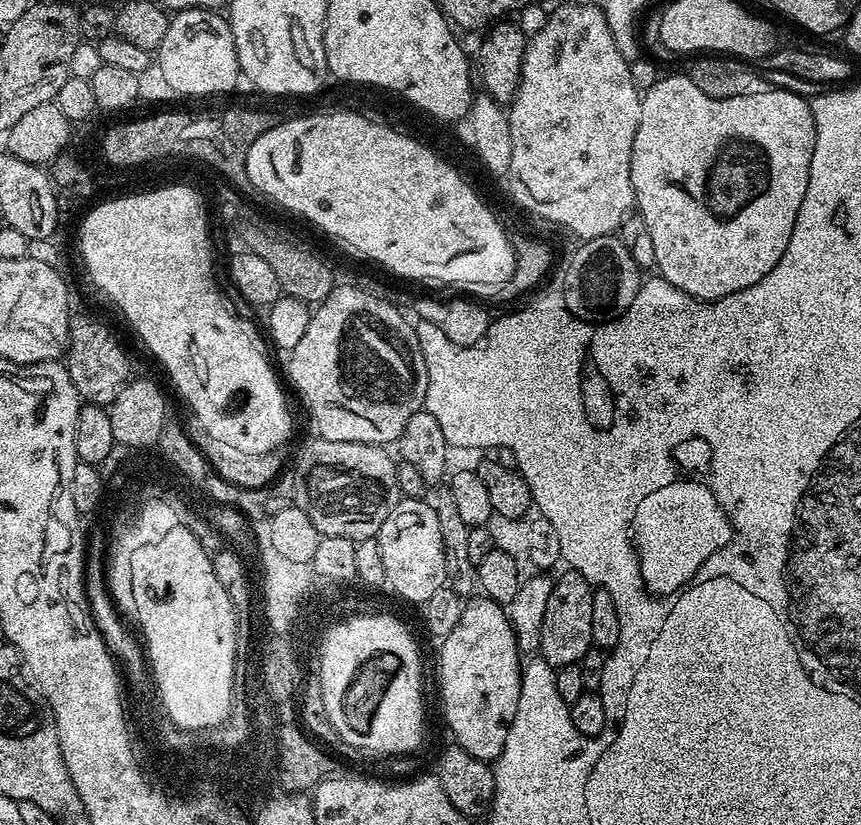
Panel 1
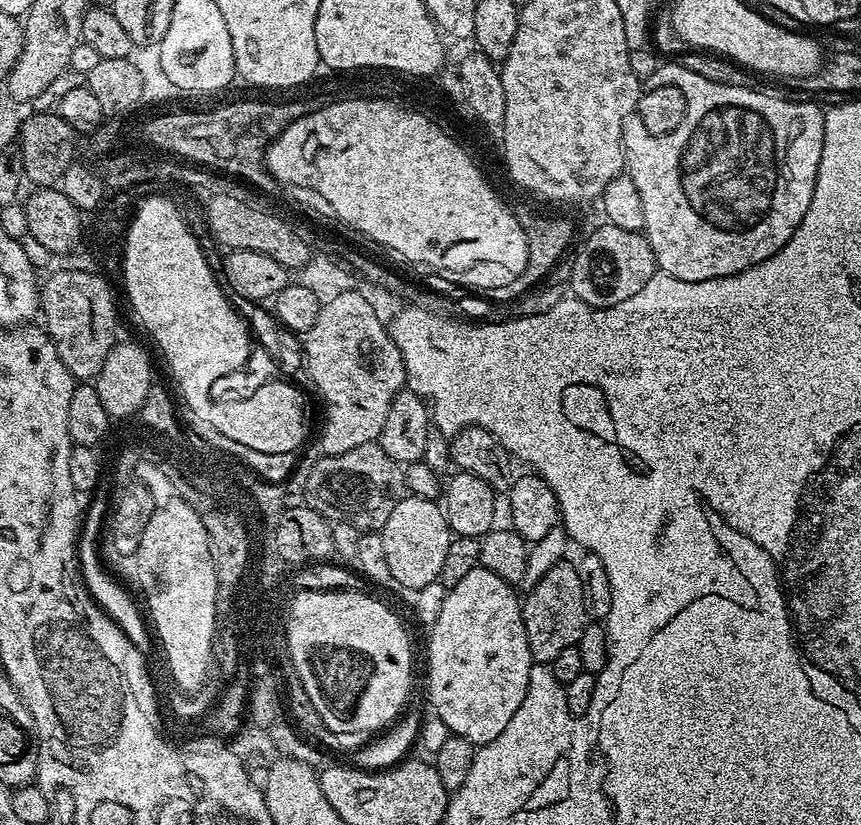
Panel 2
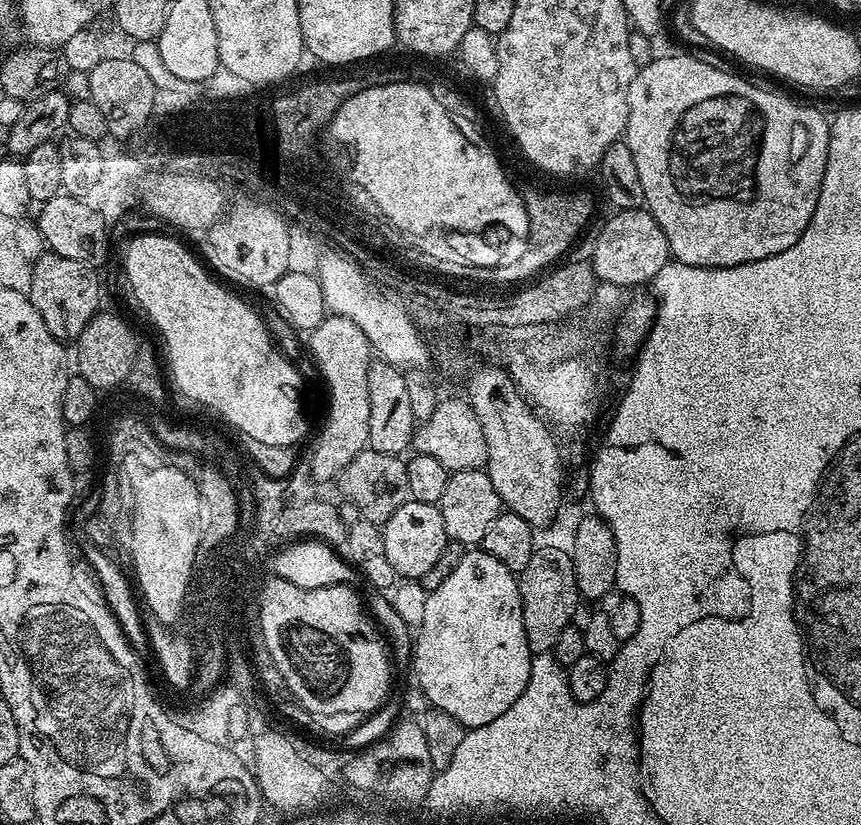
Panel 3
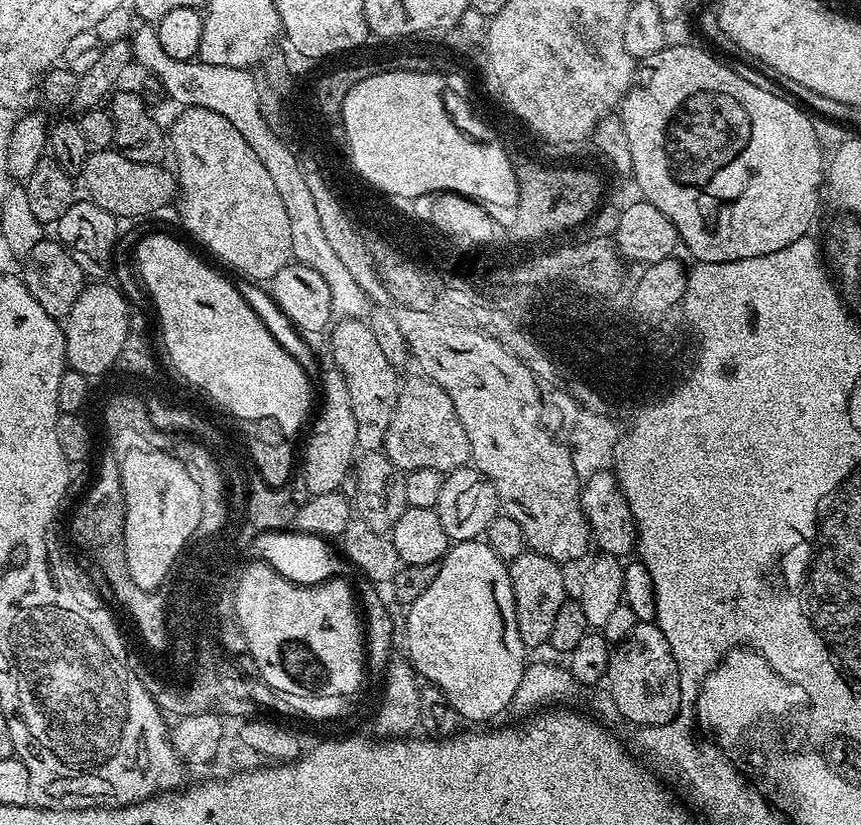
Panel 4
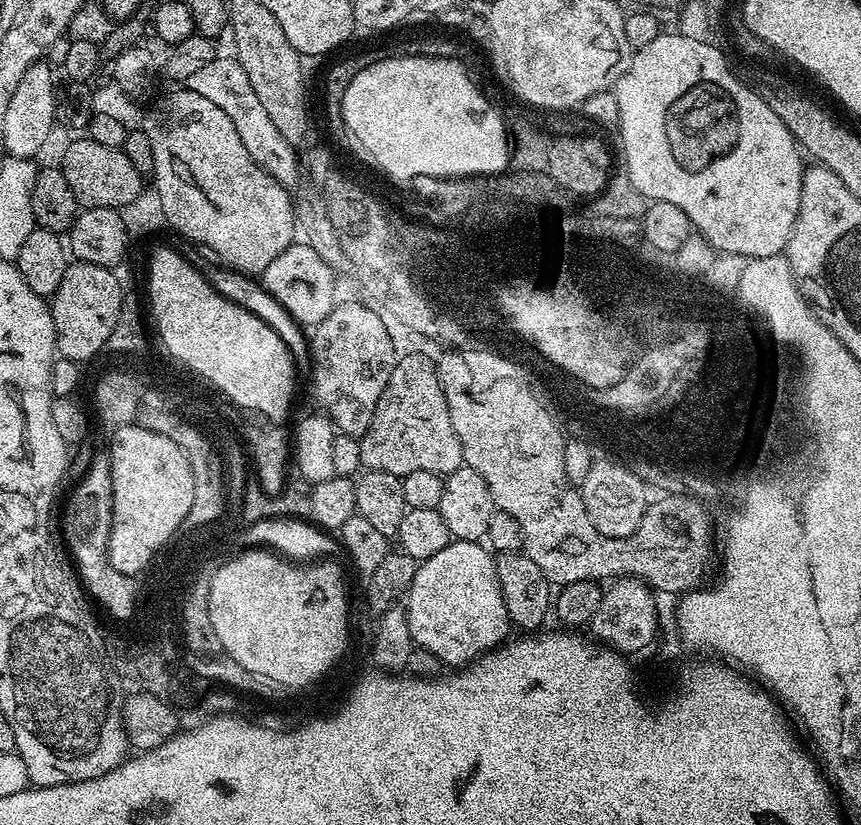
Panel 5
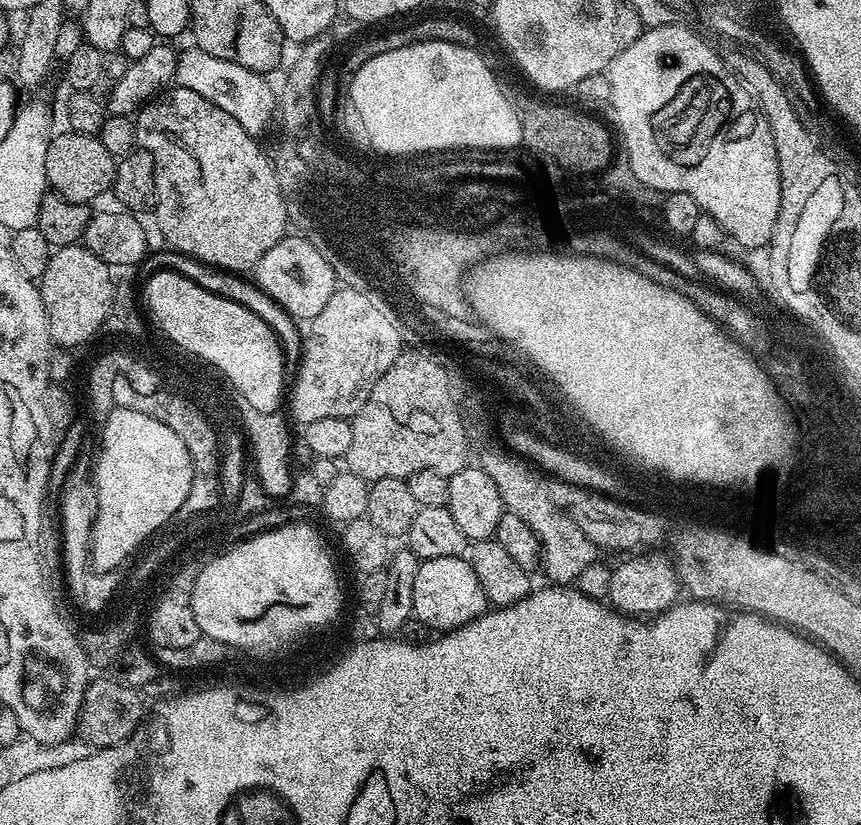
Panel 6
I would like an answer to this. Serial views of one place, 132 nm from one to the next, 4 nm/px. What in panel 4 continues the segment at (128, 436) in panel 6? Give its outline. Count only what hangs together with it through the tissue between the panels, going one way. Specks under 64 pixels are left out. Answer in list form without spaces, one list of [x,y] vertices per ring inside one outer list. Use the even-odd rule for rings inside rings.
[[[154,450],[130,453],[128,465],[122,471],[126,506],[126,566],[130,566],[130,578],[134,578],[134,582],[145,590],[154,590],[168,580],[168,571],[177,567],[186,540],[198,528],[202,518],[198,486],[177,456]]]

